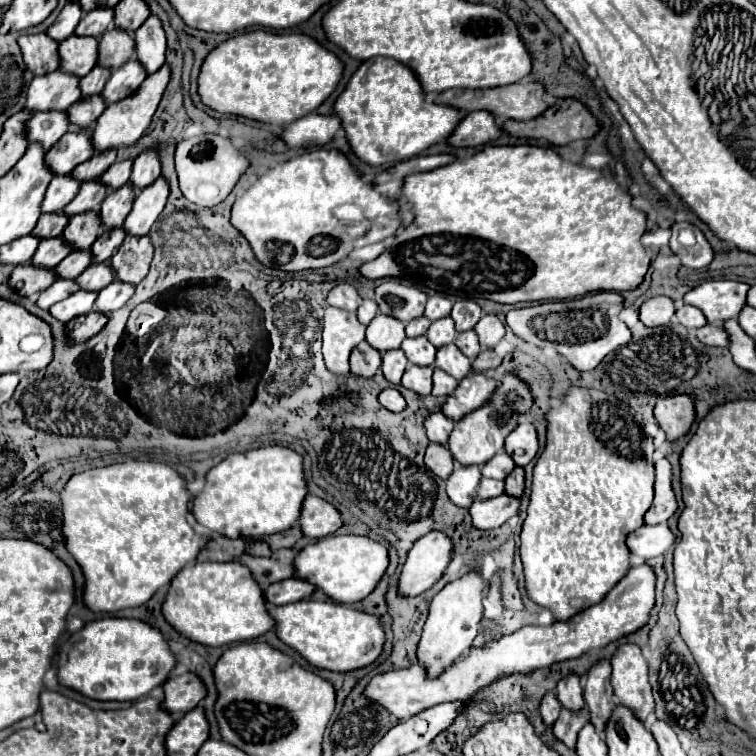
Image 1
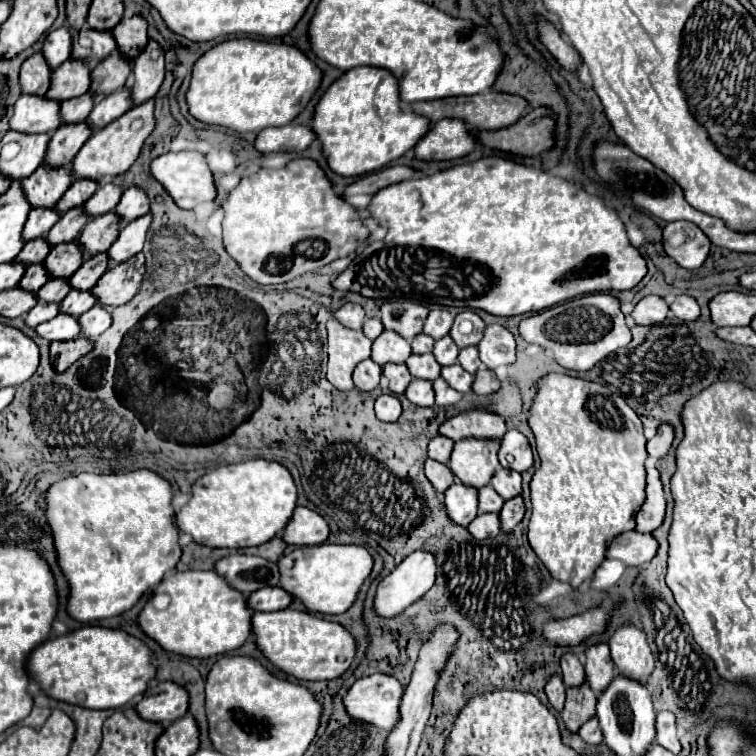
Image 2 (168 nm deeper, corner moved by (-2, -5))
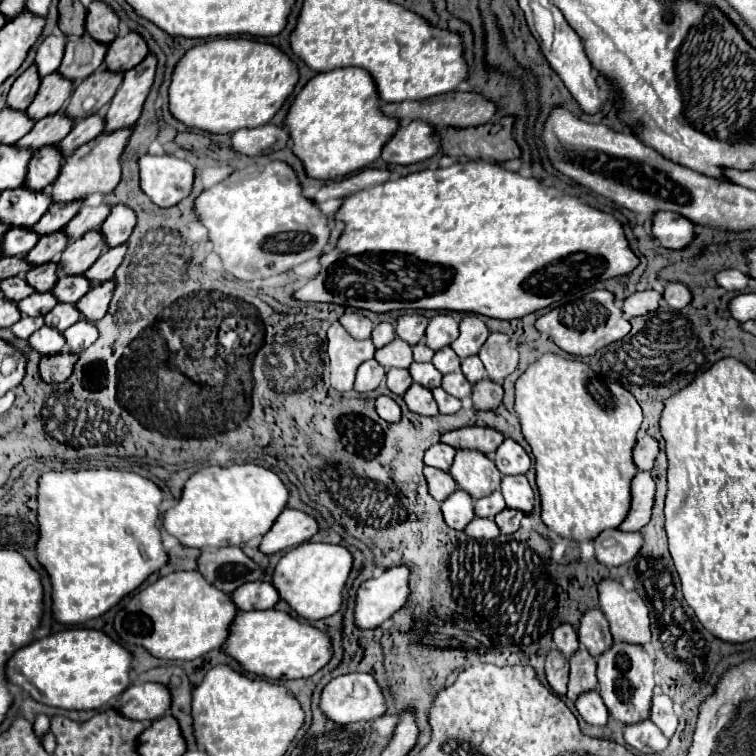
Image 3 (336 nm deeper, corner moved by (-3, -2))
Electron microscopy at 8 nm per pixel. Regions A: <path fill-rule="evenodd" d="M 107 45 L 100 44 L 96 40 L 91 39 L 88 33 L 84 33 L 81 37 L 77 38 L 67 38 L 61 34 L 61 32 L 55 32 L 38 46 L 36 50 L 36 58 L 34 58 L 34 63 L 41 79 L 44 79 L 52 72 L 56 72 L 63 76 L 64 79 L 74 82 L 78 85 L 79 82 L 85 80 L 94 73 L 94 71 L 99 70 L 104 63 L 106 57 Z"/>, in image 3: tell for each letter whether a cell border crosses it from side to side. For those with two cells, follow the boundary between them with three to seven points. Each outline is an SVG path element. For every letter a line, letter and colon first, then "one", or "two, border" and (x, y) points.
A: two, border (68, 38), (61, 61), (55, 69), (56, 71)

